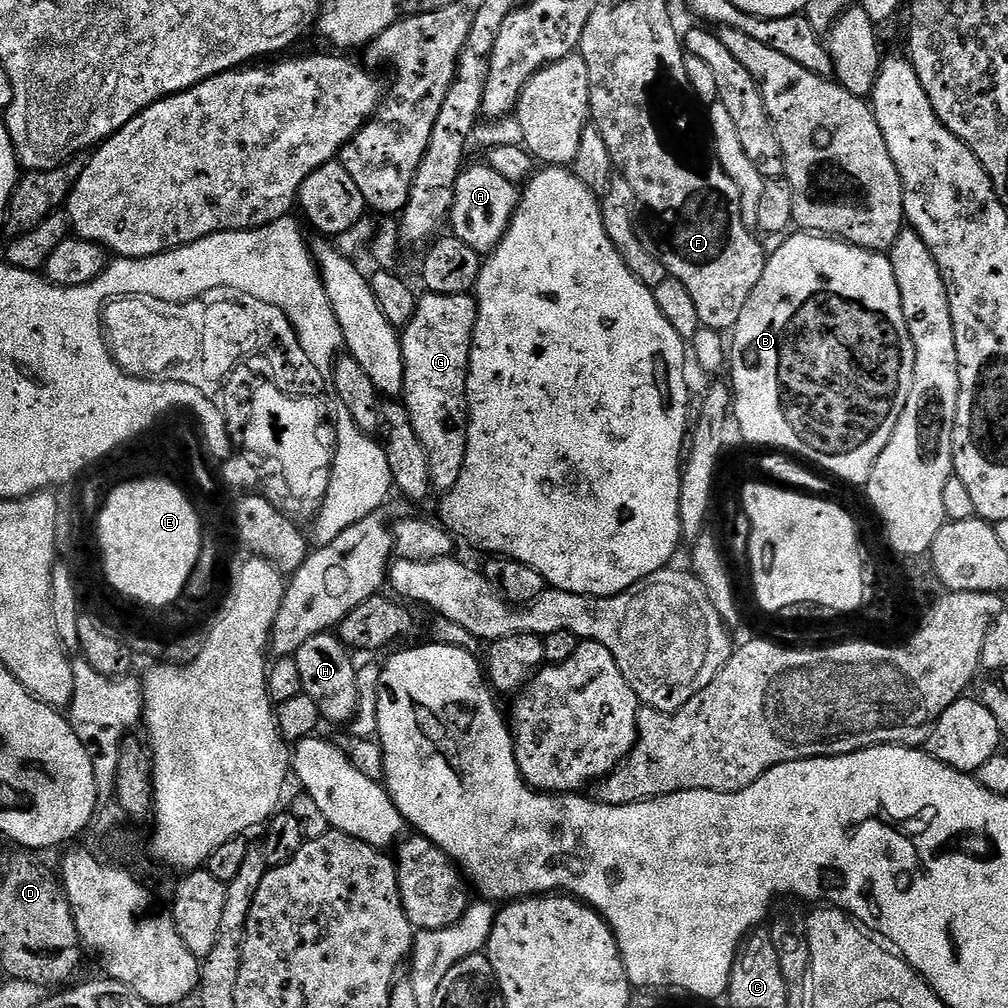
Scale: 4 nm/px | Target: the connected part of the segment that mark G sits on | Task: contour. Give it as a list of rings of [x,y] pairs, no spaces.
[[[469,294],[421,295],[414,318],[400,337],[404,359],[402,402],[414,422],[414,434],[426,450],[432,486],[447,490],[458,482],[468,445],[468,363],[476,325],[476,297]]]

